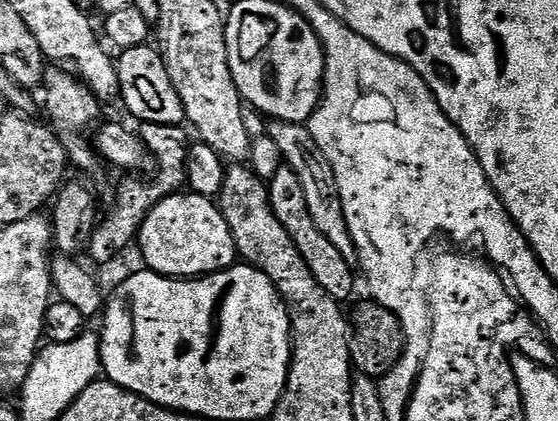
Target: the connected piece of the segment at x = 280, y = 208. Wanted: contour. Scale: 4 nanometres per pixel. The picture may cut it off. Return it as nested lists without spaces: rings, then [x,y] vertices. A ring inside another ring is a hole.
[[[283,166],[269,180],[268,187],[272,210],[276,218],[280,218],[280,226],[284,226],[284,230],[288,230],[288,238],[296,242],[296,250],[300,250],[304,262],[308,262],[308,270],[312,270],[316,282],[324,286],[324,290],[333,300],[346,302],[354,292],[354,272],[350,269],[351,261],[346,260],[344,254],[340,254],[340,250],[336,250],[336,246],[332,246],[332,242],[328,242],[324,234],[320,234],[320,230],[316,230],[316,222],[312,222],[312,214],[308,214],[308,202],[304,198],[304,186],[300,186],[300,178],[296,178],[291,168]]]

